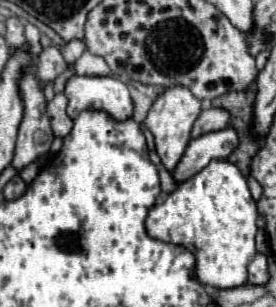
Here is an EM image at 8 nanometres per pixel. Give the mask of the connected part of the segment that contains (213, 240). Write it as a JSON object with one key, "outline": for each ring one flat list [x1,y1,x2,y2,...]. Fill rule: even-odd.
{"outline":[[213,160,187,182,179,184,163,204,149,210,147,234,161,242,185,246,195,254,195,280,219,290,247,282,247,264,257,254,257,206,241,170,227,160]]}

